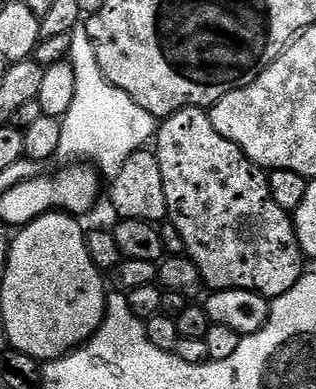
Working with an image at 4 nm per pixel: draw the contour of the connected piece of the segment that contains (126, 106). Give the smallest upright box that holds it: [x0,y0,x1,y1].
[57,21,157,181]

